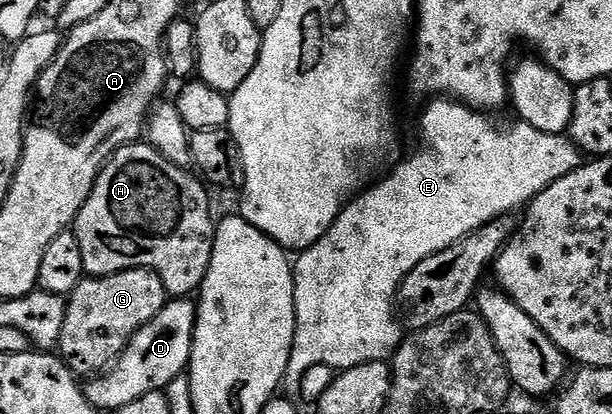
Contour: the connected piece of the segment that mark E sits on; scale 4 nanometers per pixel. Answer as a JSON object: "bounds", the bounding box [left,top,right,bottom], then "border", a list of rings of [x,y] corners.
{"bounds":[286,98,582,386],"border":[[[432,98],[427,103],[428,109],[425,110],[424,117],[420,120],[420,136],[424,139],[424,145],[413,156],[406,157],[400,165],[397,163],[379,183],[361,192],[359,196],[348,203],[338,214],[335,222],[328,228],[328,233],[317,244],[310,246],[295,257],[292,277],[294,278],[296,333],[294,334],[294,346],[290,354],[286,377],[289,385],[291,383],[292,386],[299,385],[302,374],[306,374],[306,370],[310,370],[310,366],[330,366],[337,370],[343,370],[362,366],[366,362],[391,361],[396,354],[396,349],[400,347],[402,339],[402,324],[398,319],[398,312],[394,305],[396,304],[396,291],[399,290],[406,274],[410,274],[410,270],[414,270],[414,266],[418,266],[418,262],[454,246],[460,240],[465,240],[469,234],[478,231],[482,226],[486,226],[499,216],[508,216],[515,208],[521,207],[520,209],[523,209],[531,204],[535,196],[542,194],[542,190],[546,190],[546,186],[558,182],[558,178],[566,178],[566,174],[570,174],[582,163],[580,149],[572,143],[567,135],[542,134],[542,130],[534,130],[534,126],[523,122],[516,122],[513,128],[499,128],[492,121],[495,119],[491,115],[447,98]]]}

